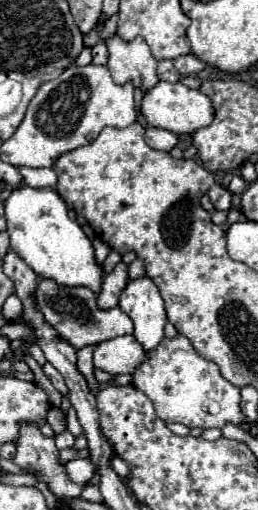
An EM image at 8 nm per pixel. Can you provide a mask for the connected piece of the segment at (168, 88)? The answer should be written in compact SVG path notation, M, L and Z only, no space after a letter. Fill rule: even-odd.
M157 82L153 88L149 88L143 94L141 100L141 114L147 120L147 126L157 126L157 128L165 128L169 132L175 134L191 134L197 128L203 128L207 124L211 124L213 120L213 104L211 100L201 94L199 90L191 90L187 86L183 86L181 82Z

